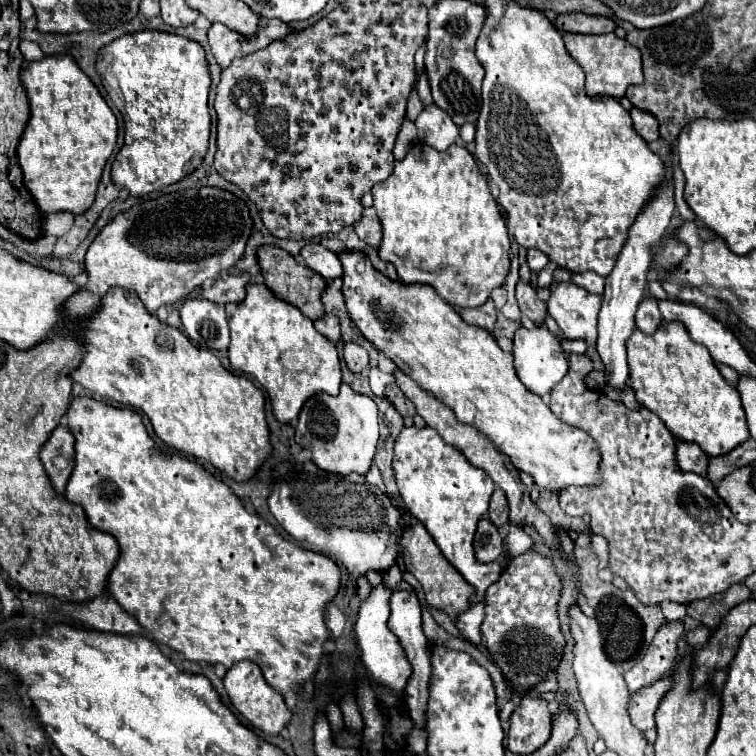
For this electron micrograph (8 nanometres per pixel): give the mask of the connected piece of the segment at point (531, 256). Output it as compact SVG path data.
M528 249L526 259L528 259L530 269L532 269L532 271L536 271L536 273L540 273L540 271L542 271L542 267L550 261L550 259L548 259L548 255L544 255L544 253L542 253L542 251L538 251L538 249Z

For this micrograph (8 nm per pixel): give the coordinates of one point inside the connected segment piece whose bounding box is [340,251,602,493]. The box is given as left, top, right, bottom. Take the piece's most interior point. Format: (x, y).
(463, 366)

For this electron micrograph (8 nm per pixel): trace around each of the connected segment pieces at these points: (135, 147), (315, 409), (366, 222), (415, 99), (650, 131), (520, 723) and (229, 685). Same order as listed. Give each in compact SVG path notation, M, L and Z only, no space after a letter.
M140 31L122 35L104 45L96 59L96 71L108 91L110 99L124 117L124 145L112 163L112 181L118 187L130 189L132 195L146 195L164 189L190 175L208 151L210 113L208 113L208 87L210 73L204 49L200 43L162 31Z
M346 383L340 387L340 395L316 395L302 407L296 425L296 443L312 451L312 461L328 473L336 475L366 475L374 463L378 445L378 407L376 403L352 391Z
M374 207L364 209L364 215L362 215L360 223L354 225L354 231L356 231L356 235L364 243L372 245L374 249L380 247L380 241L382 241L382 225L380 225L380 219L378 219Z
M416 89L412 91L412 95L408 97L408 111L406 111L406 119L410 119L410 121L416 121L416 117L420 115L420 111L424 109L424 105L422 105L422 101L420 101L420 97L418 97L418 93L416 93Z
M636 107L630 111L630 115L634 121L634 129L640 133L642 139L646 139L646 143L652 143L658 139L658 121L654 119L654 115Z
M524 695L510 717L508 749L516 755L530 755L550 739L550 733L552 713L548 703L540 697Z
M240 661L240 663L236 663L232 669L228 669L228 673L224 677L224 685L226 685L226 691L230 695L232 705L256 729L260 729L260 731L264 731L268 735L278 735L288 725L292 713L286 707L284 697L266 683L266 679L264 679L264 675L262 675L262 671L260 671L260 667L256 663L252 663L252 661Z

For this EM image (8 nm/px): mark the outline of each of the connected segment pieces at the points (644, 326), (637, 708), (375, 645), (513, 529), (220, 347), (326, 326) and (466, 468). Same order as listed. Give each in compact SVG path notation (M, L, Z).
M646 295L636 311L636 329L640 329L646 335L652 335L660 325L662 325L662 319L660 319L656 301L652 295Z
M672 673L666 675L664 679L658 679L652 687L644 687L632 695L628 703L628 715L640 731L648 731L656 725L654 711L670 687L672 687Z
M380 583L378 587L374 587L368 595L368 599L364 599L360 603L360 611L358 611L358 619L354 623L354 633L356 633L356 641L358 647L362 651L362 663L364 667L372 673L374 683L376 685L386 685L390 691L394 691L396 695L404 693L408 675L412 673L412 667L404 655L404 649L400 647L400 641L396 641L396 635L388 629L388 615L390 615L390 595L392 591L384 587L384 583Z
M510 525L508 535L506 535L506 545L508 545L508 559L512 559L512 557L528 551L534 545L534 539L528 533L524 533L522 527Z
M186 299L180 307L180 319L186 335L202 349L220 353L228 349L228 317L224 307L206 299Z
M324 313L322 317L314 319L314 327L322 335L326 335L332 343L338 343L338 339L340 339L340 321L334 313Z
M432 427L402 429L394 447L394 473L404 505L412 517L426 525L442 555L476 589L472 605L480 603L486 589L502 575L500 561L480 563L472 547L476 523L488 511L488 501L496 487L494 481L482 469L474 467L458 449L448 445Z

